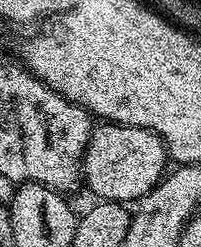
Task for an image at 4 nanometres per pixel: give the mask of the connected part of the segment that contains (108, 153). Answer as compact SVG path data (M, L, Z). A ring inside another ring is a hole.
M102 123L90 134L82 156L82 177L103 202L137 203L162 180L168 169L166 144L151 129Z

